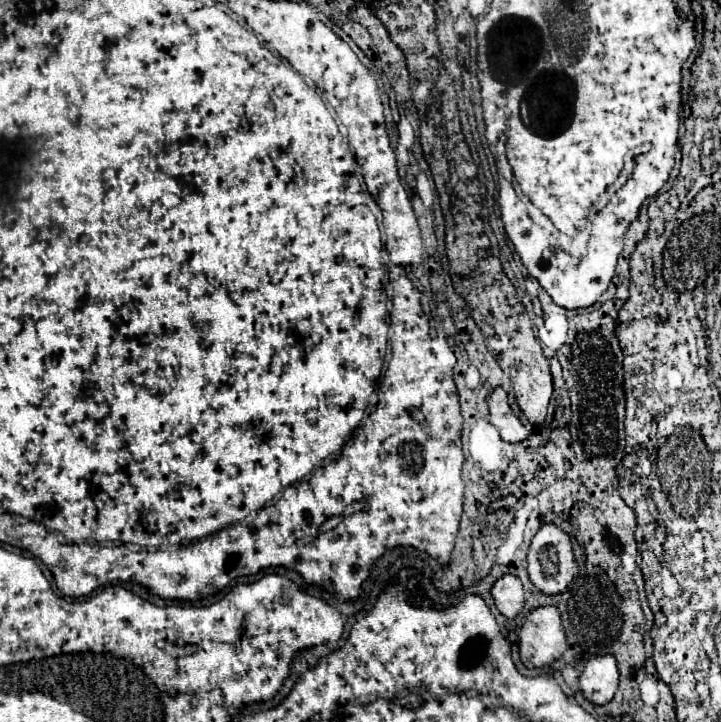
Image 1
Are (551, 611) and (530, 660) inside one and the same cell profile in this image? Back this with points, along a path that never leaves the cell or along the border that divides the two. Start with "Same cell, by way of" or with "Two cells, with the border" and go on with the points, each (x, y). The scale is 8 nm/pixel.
Same cell, by way of (534, 660)

